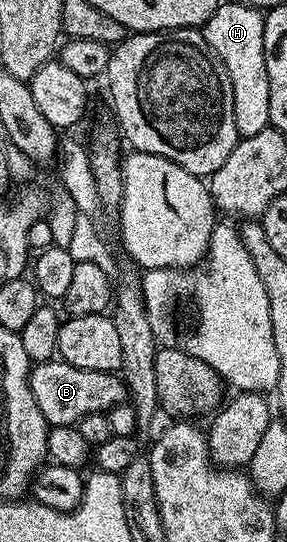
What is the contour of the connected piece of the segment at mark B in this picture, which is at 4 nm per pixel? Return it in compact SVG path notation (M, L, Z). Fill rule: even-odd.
M58 357L34 364L30 381L33 401L37 401L37 409L41 409L41 417L45 417L48 428L76 426L81 417L106 413L129 399L122 374L114 371L77 369Z

